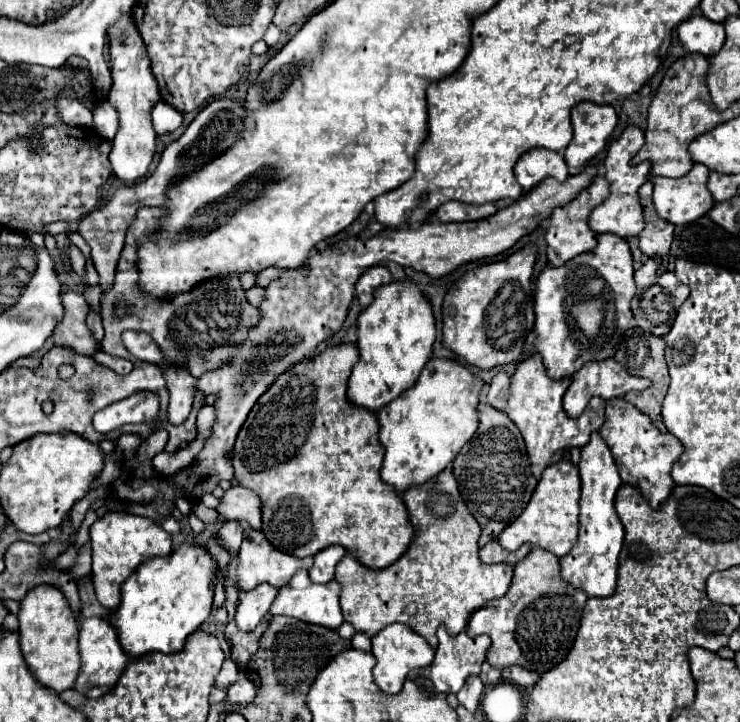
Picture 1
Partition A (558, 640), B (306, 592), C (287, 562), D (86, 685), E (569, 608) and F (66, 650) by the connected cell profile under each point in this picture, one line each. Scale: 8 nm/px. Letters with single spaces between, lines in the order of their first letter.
A E
B
C
D
F

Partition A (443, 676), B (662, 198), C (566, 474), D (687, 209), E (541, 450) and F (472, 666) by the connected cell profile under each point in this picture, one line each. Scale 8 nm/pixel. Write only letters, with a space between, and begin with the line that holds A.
A F
B D
C
E

